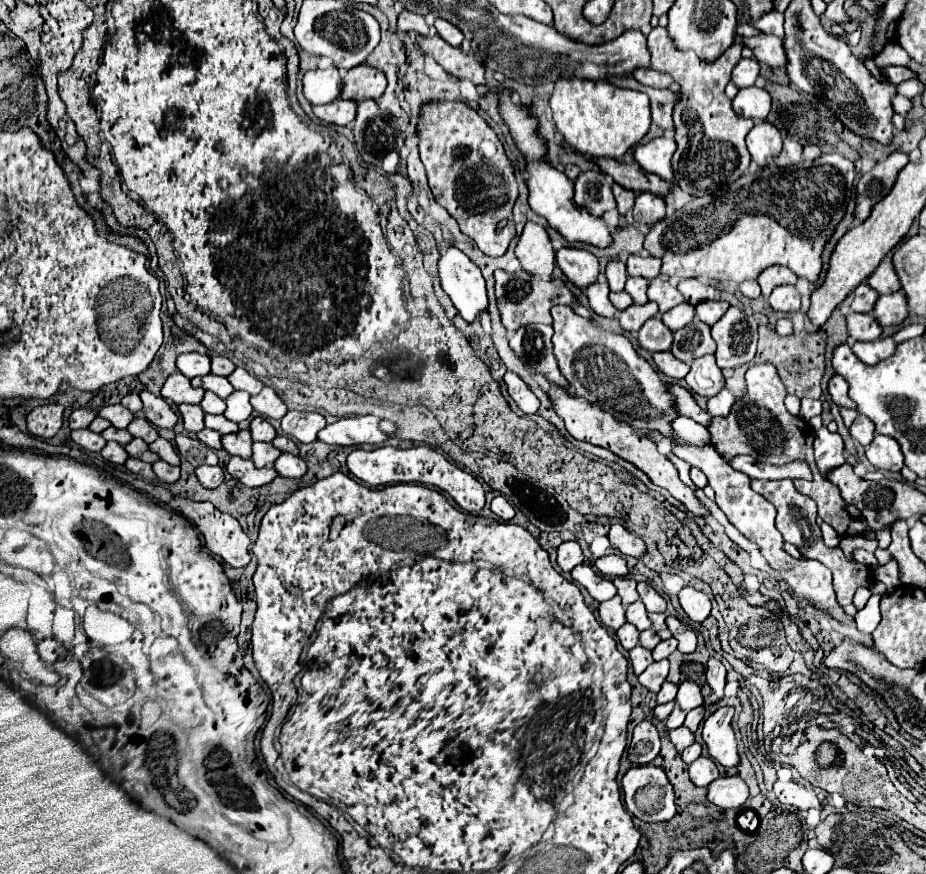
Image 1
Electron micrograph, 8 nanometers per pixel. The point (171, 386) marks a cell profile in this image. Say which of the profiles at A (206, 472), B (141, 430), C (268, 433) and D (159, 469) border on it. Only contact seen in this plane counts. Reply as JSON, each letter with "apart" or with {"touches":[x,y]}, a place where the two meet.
{"A":"apart","B":"apart","C":"apart","D":"apart"}

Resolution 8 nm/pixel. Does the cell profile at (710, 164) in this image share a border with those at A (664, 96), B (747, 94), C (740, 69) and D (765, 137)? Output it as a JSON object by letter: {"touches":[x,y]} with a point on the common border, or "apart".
{"A":{"touches":[672,113]},"B":{"touches":[741,115]},"C":{"touches":[733,67]},"D":{"touches":[745,142]}}

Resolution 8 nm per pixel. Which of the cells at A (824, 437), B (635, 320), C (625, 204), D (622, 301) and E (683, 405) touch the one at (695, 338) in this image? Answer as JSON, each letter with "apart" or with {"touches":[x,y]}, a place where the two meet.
{"A":"apart","B":"apart","C":"apart","D":"apart","E":"apart"}

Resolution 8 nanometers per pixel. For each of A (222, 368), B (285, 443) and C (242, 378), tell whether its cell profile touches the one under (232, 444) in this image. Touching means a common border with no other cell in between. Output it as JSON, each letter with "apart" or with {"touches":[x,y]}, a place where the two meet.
{"A":"apart","B":"apart","C":"apart"}

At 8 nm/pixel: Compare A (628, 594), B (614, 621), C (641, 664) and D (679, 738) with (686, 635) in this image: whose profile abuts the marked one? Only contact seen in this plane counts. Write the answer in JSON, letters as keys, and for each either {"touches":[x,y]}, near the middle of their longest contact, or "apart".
{"A":"apart","B":"apart","C":"apart","D":"apart"}

